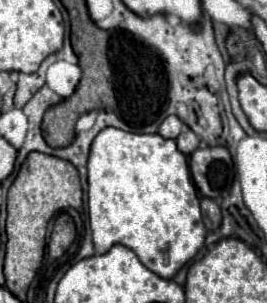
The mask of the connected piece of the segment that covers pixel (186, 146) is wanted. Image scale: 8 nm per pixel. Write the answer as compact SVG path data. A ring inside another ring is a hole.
M183 128L183 134L179 134L179 138L177 138L175 142L177 142L177 148L179 148L183 154L187 154L187 156L201 144L199 136L197 136L193 130L189 130L189 128Z

